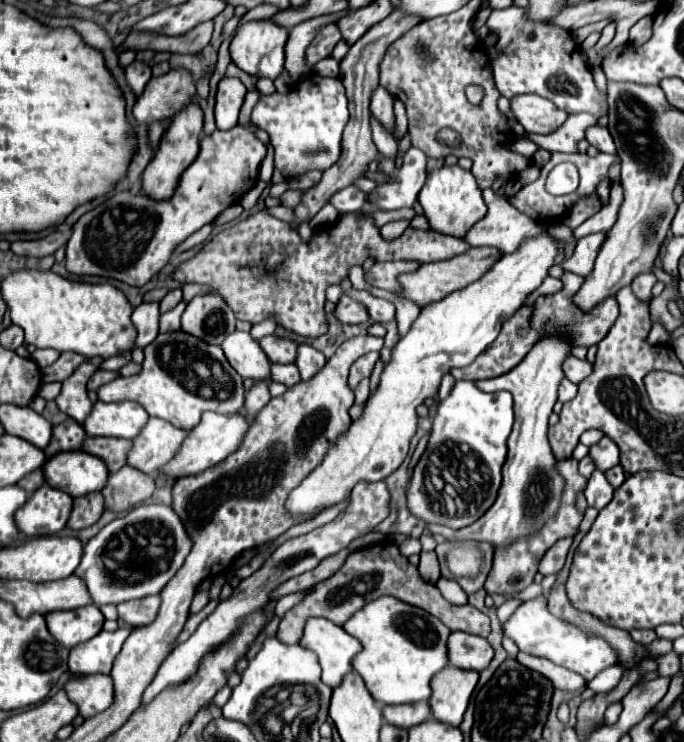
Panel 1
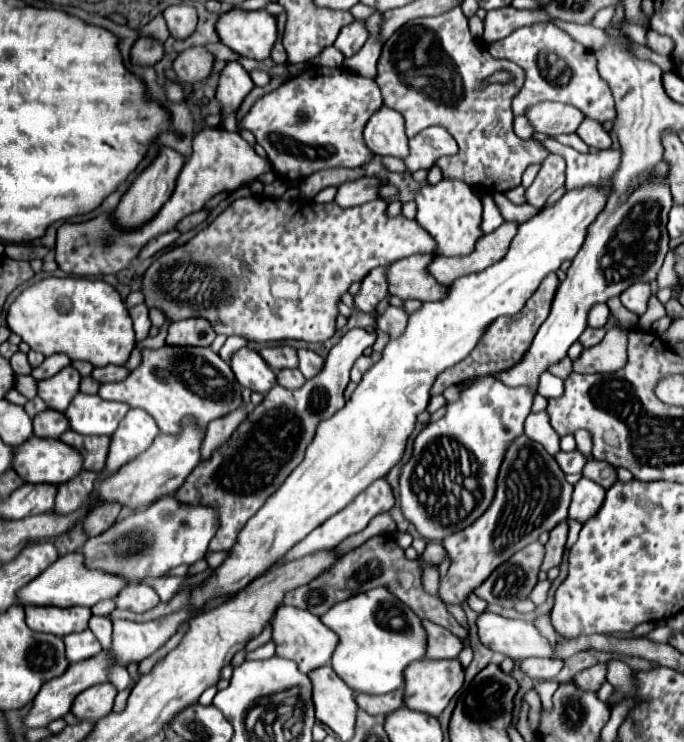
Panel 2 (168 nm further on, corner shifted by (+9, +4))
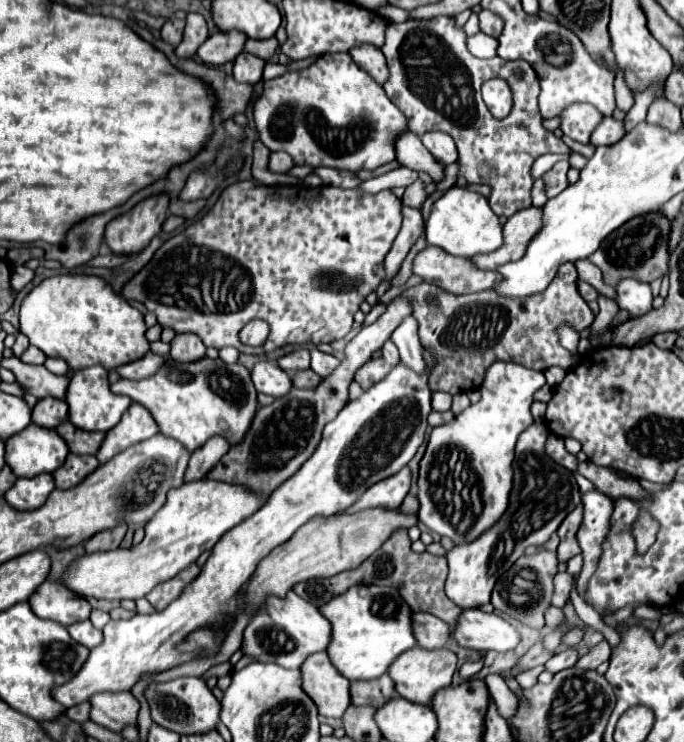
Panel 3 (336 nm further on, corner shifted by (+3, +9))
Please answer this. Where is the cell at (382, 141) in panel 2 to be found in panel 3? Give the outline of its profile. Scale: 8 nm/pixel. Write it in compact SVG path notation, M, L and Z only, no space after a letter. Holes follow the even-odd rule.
M403 133L395 143L395 151L397 151L397 161L403 163L405 167L415 171L425 171L433 179L433 183L443 181L445 165L439 165L439 161L431 157L431 153L423 147L419 135Z

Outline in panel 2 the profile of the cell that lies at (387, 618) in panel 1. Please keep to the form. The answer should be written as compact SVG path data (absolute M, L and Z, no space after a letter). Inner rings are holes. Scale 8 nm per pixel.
M373 588L343 600L321 616L321 622L339 636L331 666L357 694L387 694L403 688L403 670L427 654L427 634L421 618L387 588Z

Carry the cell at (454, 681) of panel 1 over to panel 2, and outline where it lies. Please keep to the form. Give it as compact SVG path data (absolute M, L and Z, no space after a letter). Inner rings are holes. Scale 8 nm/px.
M421 660L413 662L405 670L405 706L417 712L439 716L455 692L463 686L465 670L459 660Z

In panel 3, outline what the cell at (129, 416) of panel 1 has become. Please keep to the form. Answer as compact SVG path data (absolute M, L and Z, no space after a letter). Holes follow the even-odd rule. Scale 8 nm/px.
M99 365L81 369L73 375L69 387L67 387L67 395L65 401L69 405L69 421L83 431L109 431L111 427L115 427L121 419L121 415L127 411L127 407L131 405L131 399L125 395L115 395L109 389L109 381L107 381L107 371Z

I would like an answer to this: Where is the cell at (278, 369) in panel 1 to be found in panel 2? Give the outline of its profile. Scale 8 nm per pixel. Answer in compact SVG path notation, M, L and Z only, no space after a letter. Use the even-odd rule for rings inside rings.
M281 370L277 372L277 384L281 384L283 388L299 388L301 384L305 384L305 378L299 370Z

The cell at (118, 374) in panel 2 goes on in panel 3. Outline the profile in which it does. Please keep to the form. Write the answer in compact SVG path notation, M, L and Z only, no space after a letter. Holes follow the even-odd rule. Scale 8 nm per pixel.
M149 351L145 357L119 367L117 373L125 379L147 379L147 377L157 373L157 369L159 369L159 365L163 365L163 361L165 361L163 355L157 355L157 353Z

